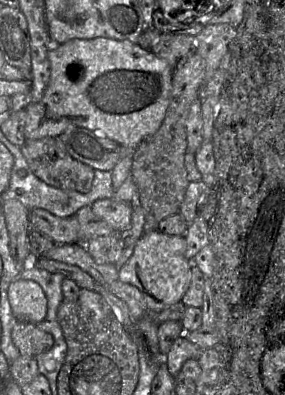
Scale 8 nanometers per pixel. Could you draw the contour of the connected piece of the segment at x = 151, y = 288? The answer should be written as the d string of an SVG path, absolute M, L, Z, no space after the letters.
M158 230L146 232L128 261L118 269L119 279L138 288L151 311L161 312L181 302L189 288L193 263L184 256L185 250L184 236L167 235Z

